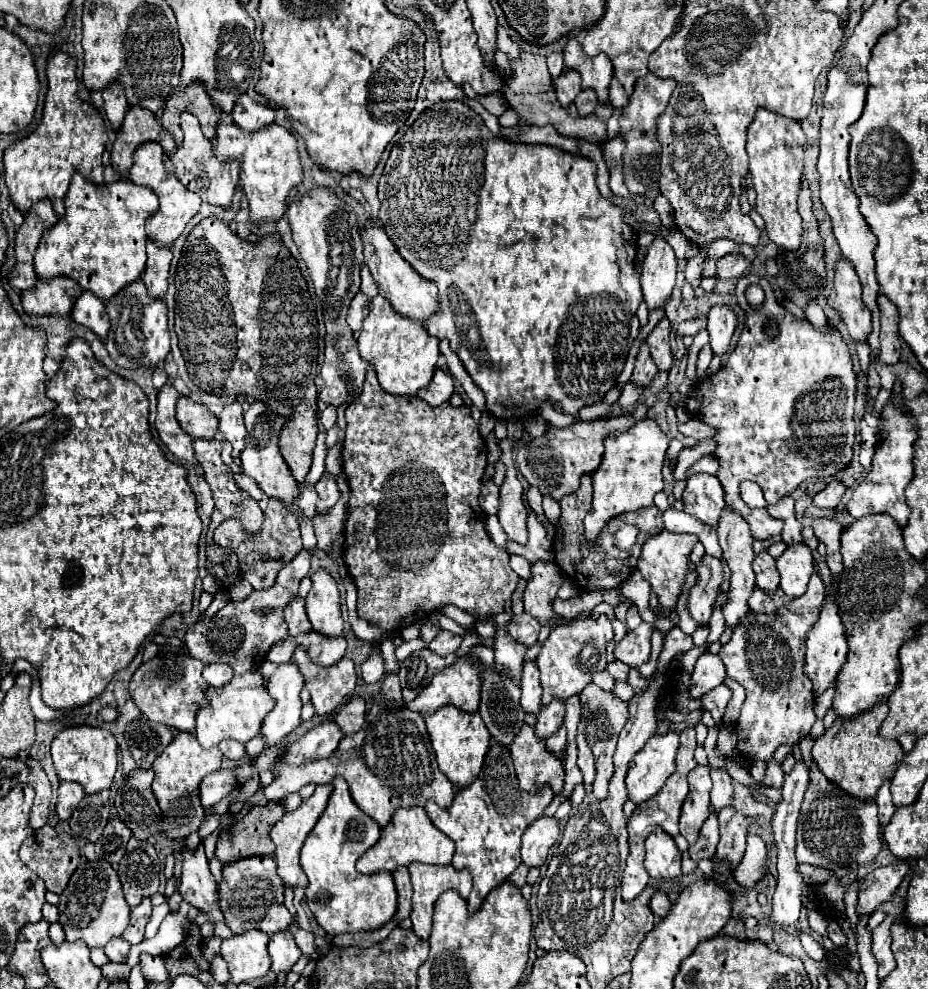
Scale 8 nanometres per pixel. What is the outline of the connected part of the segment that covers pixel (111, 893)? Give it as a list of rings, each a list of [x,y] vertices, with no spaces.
[[[81,856],[81,864],[71,876],[59,902],[59,922],[65,930],[65,940],[83,940],[89,948],[103,948],[113,936],[123,934],[129,926],[129,914],[131,908],[125,904],[115,868],[107,860],[87,860]]]

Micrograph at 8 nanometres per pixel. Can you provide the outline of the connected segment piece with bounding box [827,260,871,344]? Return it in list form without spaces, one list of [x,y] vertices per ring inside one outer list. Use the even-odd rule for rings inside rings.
[[[841,260],[835,266],[835,284],[827,302],[841,314],[849,336],[855,342],[867,342],[871,332],[871,312],[861,298],[861,282],[855,268]]]

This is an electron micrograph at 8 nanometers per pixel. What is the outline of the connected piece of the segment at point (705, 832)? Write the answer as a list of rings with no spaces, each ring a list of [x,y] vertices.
[[[711,812],[711,816],[705,820],[701,826],[699,838],[695,844],[689,846],[691,860],[701,860],[701,858],[713,858],[715,856],[715,846],[719,842],[719,826],[717,826],[717,814]]]

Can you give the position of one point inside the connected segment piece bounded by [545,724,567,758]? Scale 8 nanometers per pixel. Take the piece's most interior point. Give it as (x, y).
(556, 743)

